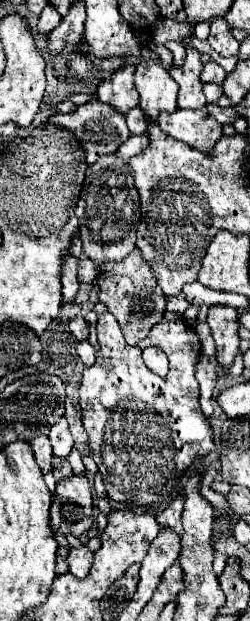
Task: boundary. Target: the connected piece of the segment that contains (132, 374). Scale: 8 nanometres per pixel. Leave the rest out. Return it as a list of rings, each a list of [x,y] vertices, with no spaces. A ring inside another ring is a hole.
[[[105,312],[99,316],[99,322],[97,322],[97,340],[99,340],[97,360],[93,366],[85,368],[83,382],[79,388],[81,420],[89,434],[91,456],[103,476],[107,496],[111,500],[123,502],[123,504],[159,508],[161,504],[167,504],[175,498],[177,494],[175,488],[185,476],[185,470],[193,466],[195,458],[203,458],[215,448],[213,430],[207,416],[201,410],[199,384],[195,380],[195,364],[201,352],[199,336],[185,320],[175,320],[175,322],[163,320],[157,326],[153,326],[149,336],[141,342],[141,346],[129,346],[123,340],[123,334],[115,316]],[[147,346],[159,346],[169,358],[169,372],[165,378],[155,376],[143,364],[141,352]]]

